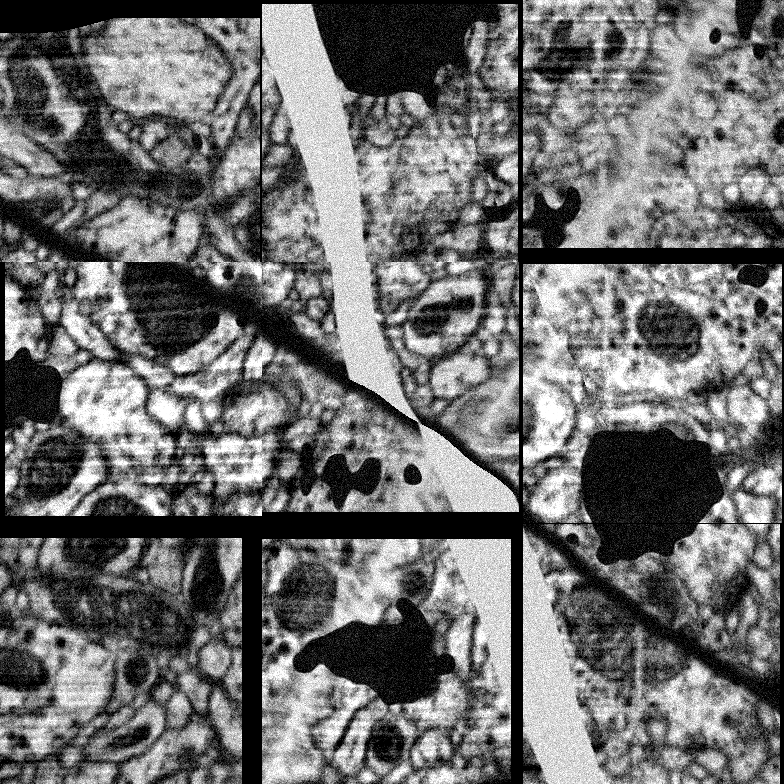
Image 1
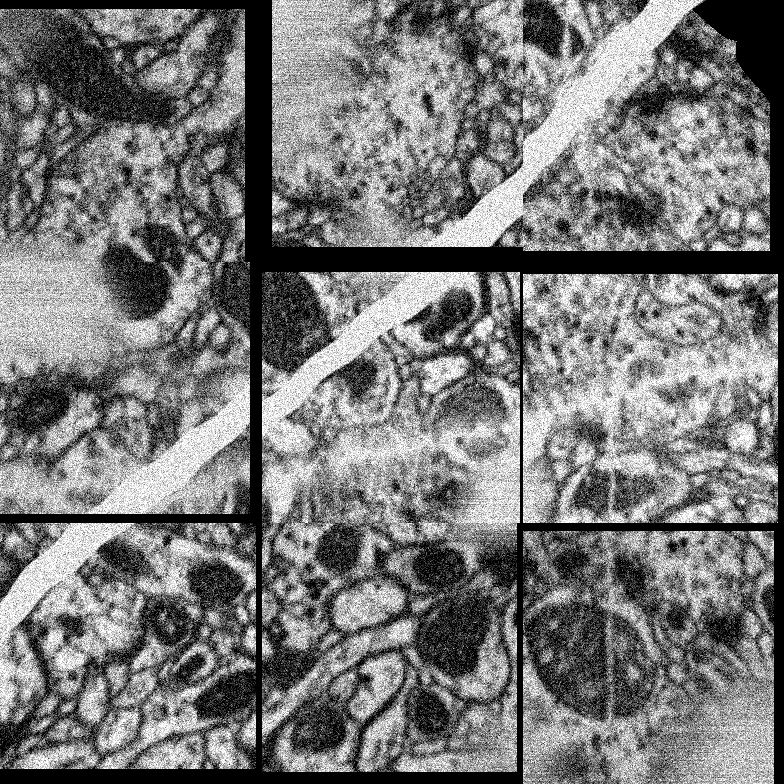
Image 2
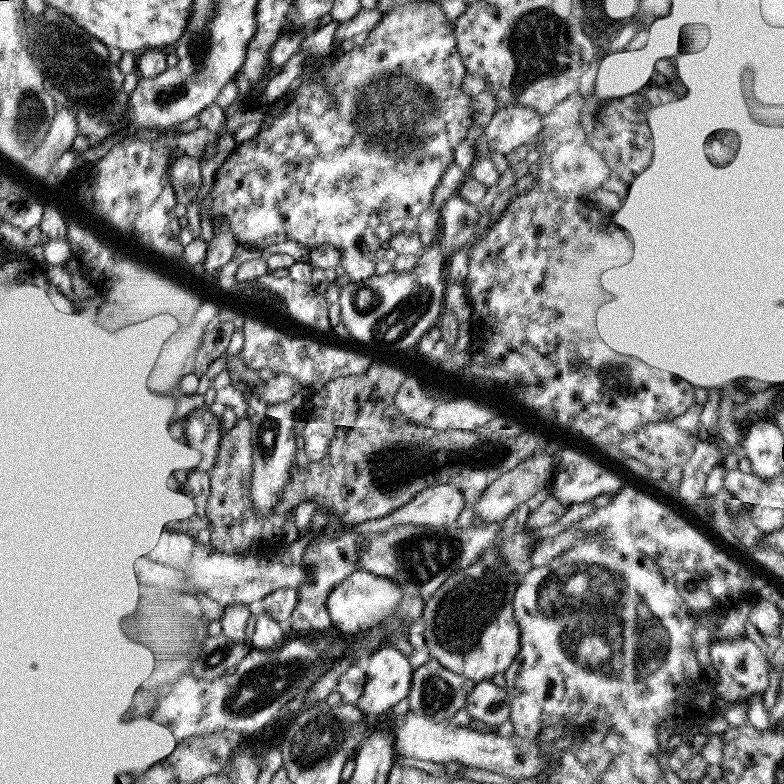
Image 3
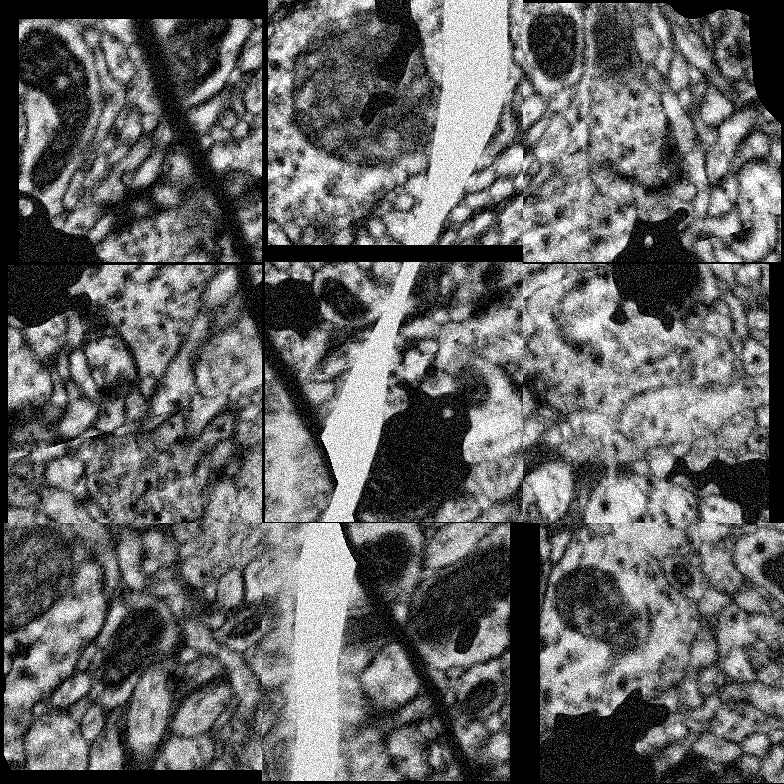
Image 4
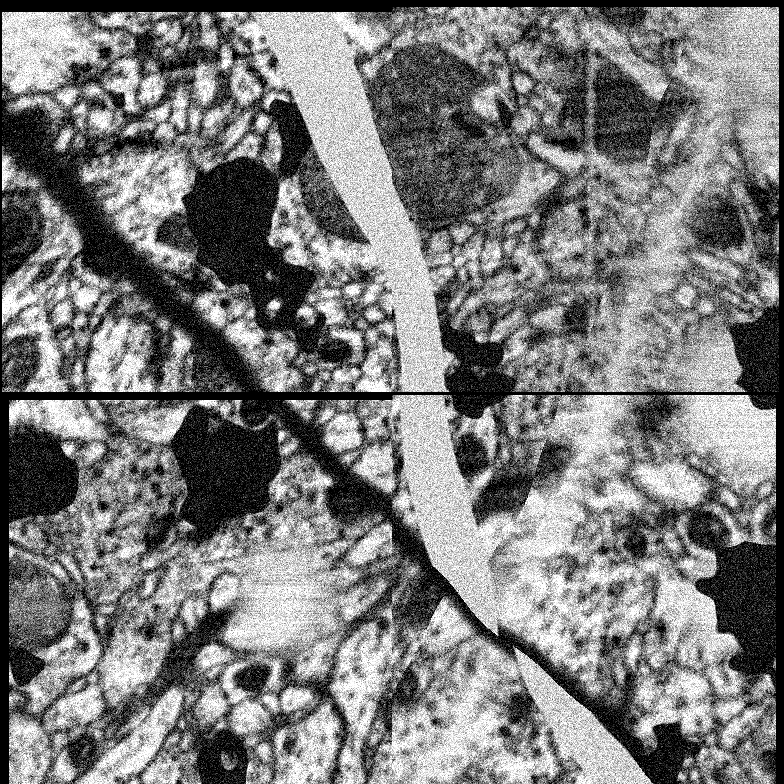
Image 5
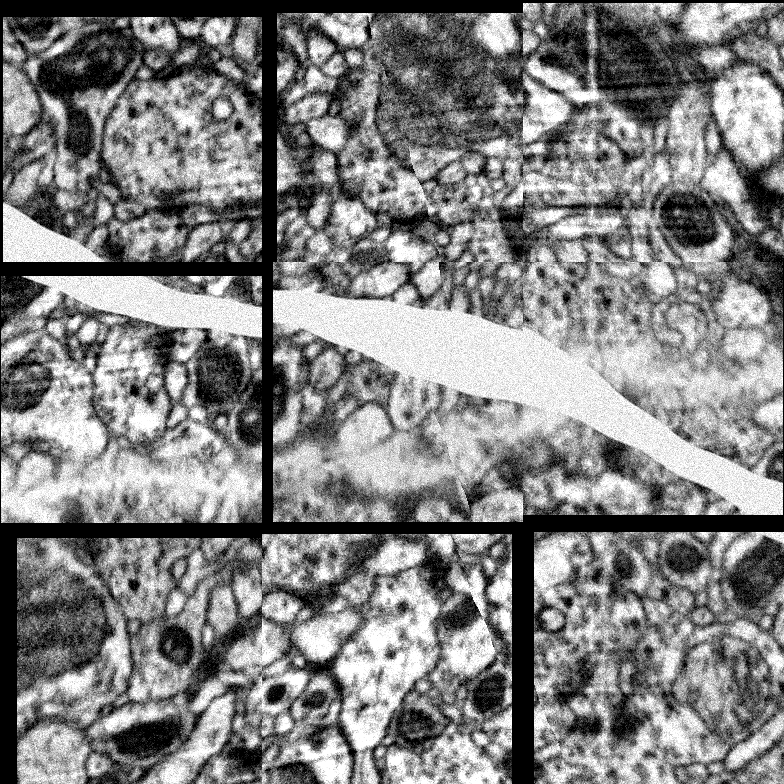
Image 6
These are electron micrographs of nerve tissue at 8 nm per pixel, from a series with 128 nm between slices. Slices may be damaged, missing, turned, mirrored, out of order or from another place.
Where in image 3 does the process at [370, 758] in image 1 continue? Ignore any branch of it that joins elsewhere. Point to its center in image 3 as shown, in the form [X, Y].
[433, 692]

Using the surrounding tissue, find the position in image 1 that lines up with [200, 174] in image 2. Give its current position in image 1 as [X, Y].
[206, 249]

